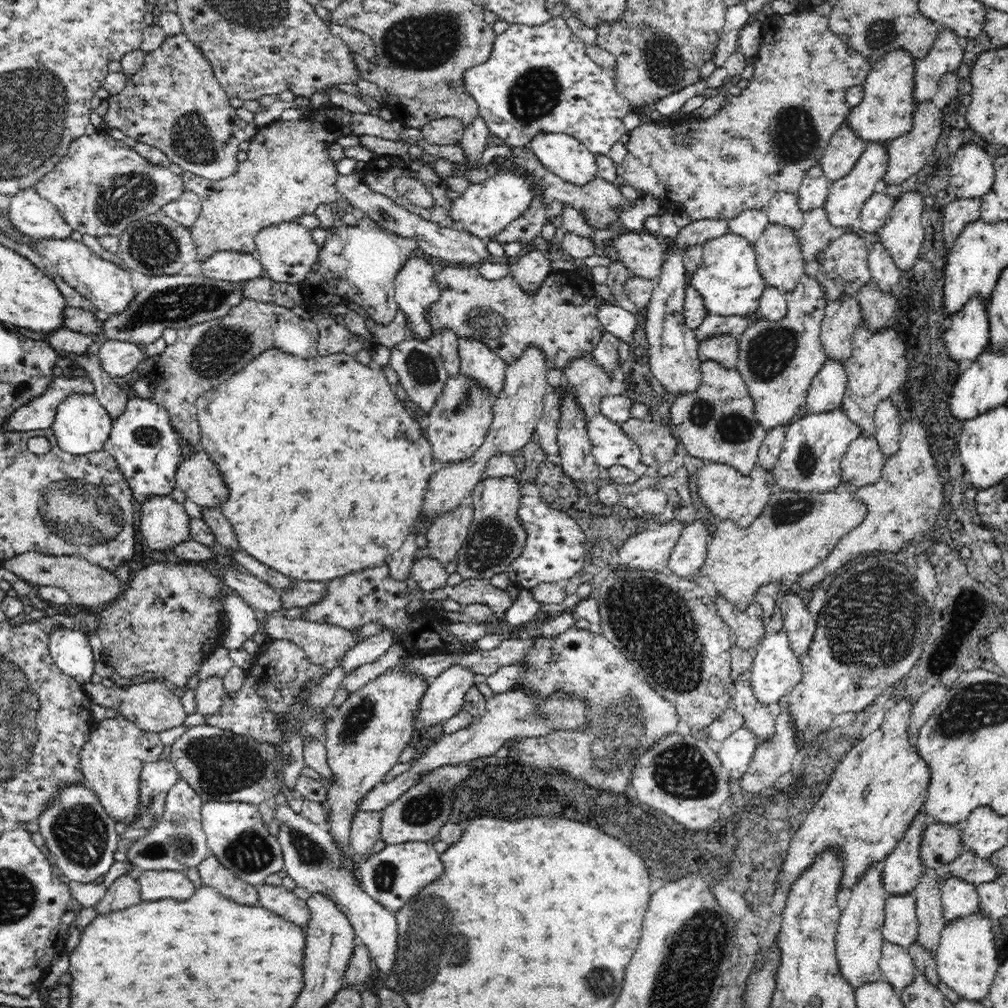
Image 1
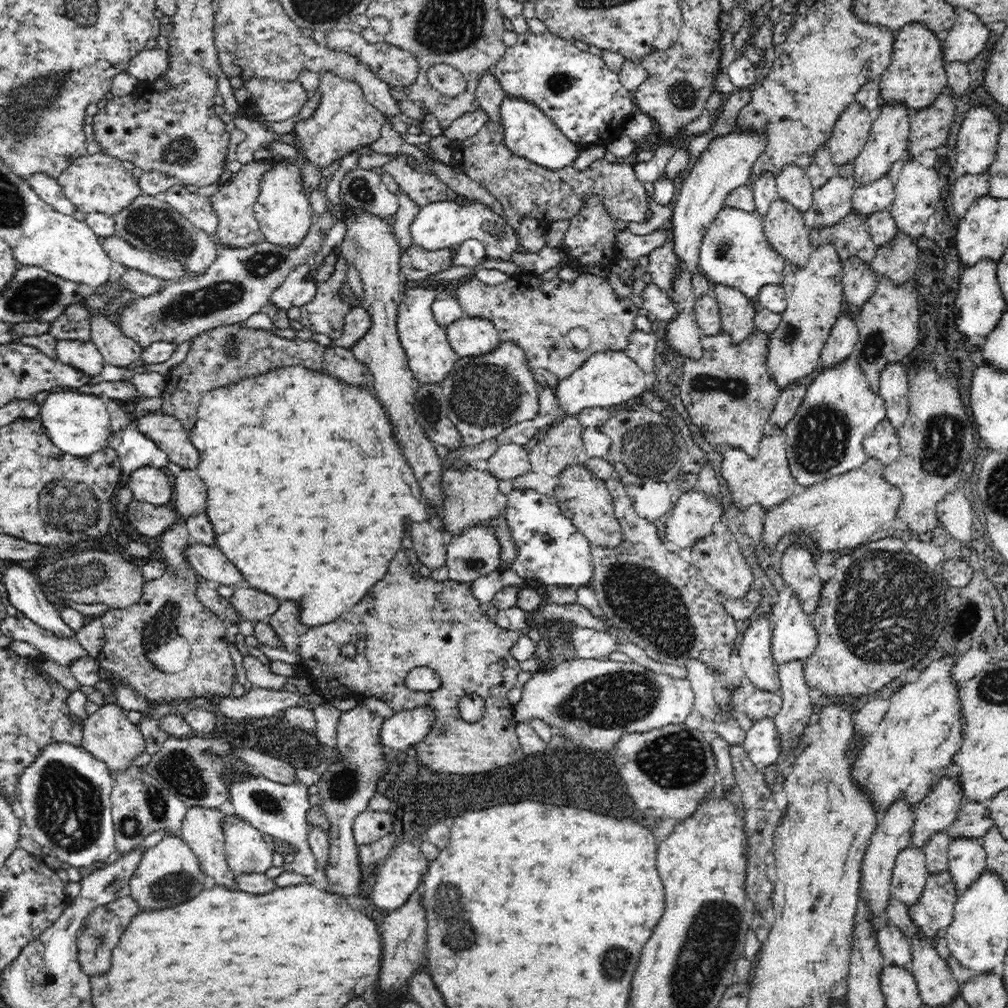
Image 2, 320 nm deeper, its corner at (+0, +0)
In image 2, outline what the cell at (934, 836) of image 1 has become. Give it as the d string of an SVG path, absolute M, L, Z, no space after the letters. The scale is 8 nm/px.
M965 800L947 832L951 841L962 837L980 839L990 828L994 828L994 824L992 817L988 816L987 802L975 803Z

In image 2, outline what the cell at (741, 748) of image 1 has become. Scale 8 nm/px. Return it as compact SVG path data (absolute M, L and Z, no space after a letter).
M764 717L756 720L750 730L746 731L743 747L748 753L748 759L755 765L765 768L775 764L776 758L782 752L782 745L774 719Z

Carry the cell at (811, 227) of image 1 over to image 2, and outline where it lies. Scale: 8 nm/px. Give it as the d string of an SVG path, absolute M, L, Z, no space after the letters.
M853 161L838 165L836 174L813 192L812 206L803 213L808 226L832 226L854 212L852 196L855 185Z

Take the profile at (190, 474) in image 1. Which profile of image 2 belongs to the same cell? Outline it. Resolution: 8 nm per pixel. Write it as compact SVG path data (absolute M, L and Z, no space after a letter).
M160 411L147 412L136 417L136 423L156 446L169 457L170 462L182 467L182 470L196 470L200 466L200 452L191 443L191 431L184 428L176 417L170 417Z

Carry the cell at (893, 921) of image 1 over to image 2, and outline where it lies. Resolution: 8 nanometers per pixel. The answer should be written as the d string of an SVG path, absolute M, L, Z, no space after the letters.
M908 846L896 857L891 878L891 895L910 906L919 899L928 877L923 849Z

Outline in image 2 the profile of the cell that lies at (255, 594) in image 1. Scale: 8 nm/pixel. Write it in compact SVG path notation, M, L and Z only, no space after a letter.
M192 542L186 548L186 559L196 574L211 582L212 585L245 586L239 567L234 566L228 557L216 546Z

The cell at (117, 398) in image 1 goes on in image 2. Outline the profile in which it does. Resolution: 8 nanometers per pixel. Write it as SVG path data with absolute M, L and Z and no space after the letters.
M57 340L55 350L57 358L64 364L73 366L91 377L100 374L105 365L102 353L91 340Z

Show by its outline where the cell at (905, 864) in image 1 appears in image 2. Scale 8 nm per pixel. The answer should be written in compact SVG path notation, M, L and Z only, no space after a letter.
M957 776L942 777L914 806L909 846L922 849L936 833L948 830L964 801Z

